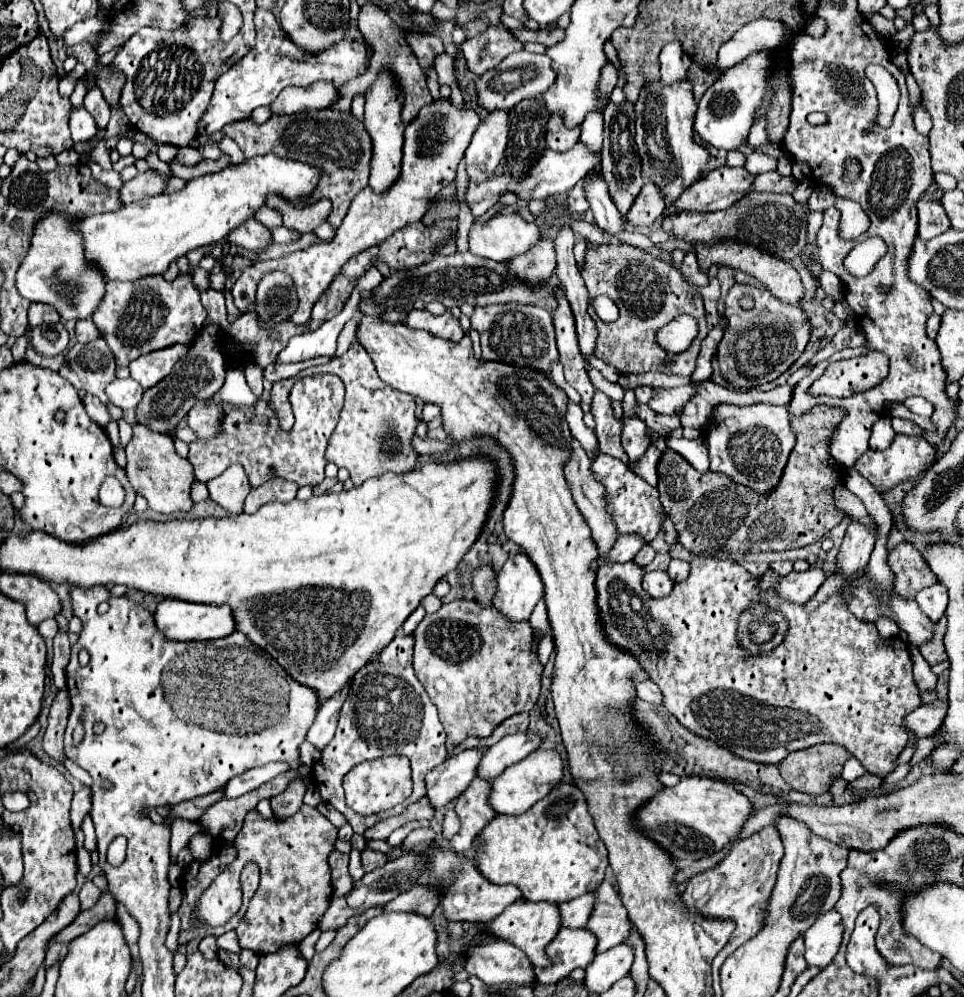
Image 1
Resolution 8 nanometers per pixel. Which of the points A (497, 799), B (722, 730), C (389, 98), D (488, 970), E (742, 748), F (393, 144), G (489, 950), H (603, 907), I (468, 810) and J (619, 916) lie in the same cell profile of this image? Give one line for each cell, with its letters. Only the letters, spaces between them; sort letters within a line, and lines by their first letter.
A
B E
C F
D G
H J
I

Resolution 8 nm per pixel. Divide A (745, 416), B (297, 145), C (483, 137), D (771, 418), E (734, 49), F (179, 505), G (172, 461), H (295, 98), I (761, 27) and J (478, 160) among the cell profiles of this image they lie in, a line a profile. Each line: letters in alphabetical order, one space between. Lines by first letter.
A D
B
C J
E I
F G
H

